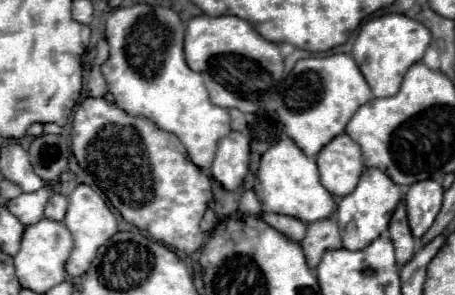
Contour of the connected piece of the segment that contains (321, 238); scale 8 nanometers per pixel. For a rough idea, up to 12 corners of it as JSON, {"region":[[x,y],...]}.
{"region":[[336,218],[308,224],[300,242],[310,268],[326,250],[342,248]]}

